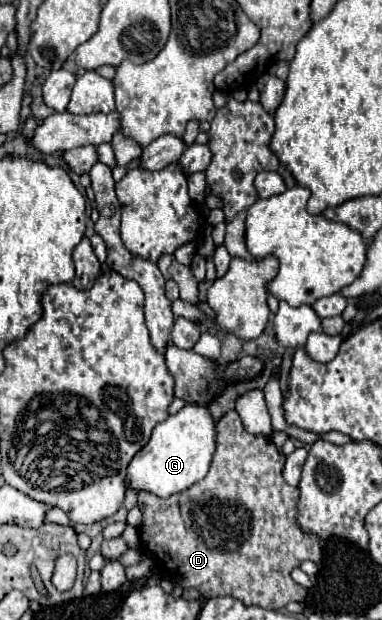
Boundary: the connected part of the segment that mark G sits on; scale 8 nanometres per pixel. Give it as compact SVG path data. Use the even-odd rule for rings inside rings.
M188 403L178 413L158 423L146 447L136 453L136 457L128 465L130 487L136 491L146 489L158 497L170 497L174 493L180 493L194 485L196 481L200 481L202 477L206 477L214 451L216 451L216 421L208 405Z

